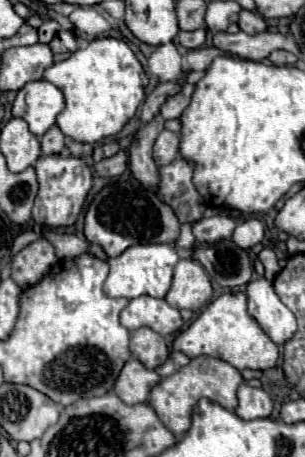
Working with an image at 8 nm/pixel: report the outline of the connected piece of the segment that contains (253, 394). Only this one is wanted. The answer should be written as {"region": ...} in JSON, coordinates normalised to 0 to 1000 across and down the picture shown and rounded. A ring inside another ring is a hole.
{"region":[[[810,840],[784,845],[777,858],[777,897],[770,906],[790,910],[797,919],[830,919],[830,915],[875,915],[895,897],[895,875],[889,867],[856,853],[856,849],[823,849]]]}

